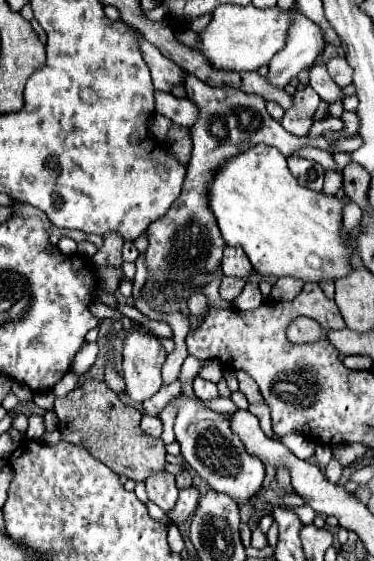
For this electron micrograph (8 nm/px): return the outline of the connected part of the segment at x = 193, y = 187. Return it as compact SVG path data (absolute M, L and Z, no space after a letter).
M188 75L184 87L186 87L188 99L200 107L200 117L196 125L190 129L194 149L192 149L192 159L188 163L188 173L184 179L182 193L170 205L170 211L148 227L148 249L146 249L148 281L152 281L158 287L166 283L176 283L176 281L186 283L186 281L192 281L198 273L210 273L218 269L226 241L220 235L216 217L208 203L208 185L214 179L216 171L226 161L248 151L258 143L272 145L280 149L280 153L286 157L290 157L294 151L300 151L304 147L332 151L332 145L334 145L332 139L326 139L322 135L296 137L288 133L278 121L274 121L266 113L264 99L258 99L258 95L242 95L242 91L230 91L226 87L224 89L206 87L206 83L202 83L200 79L194 79L194 75Z

